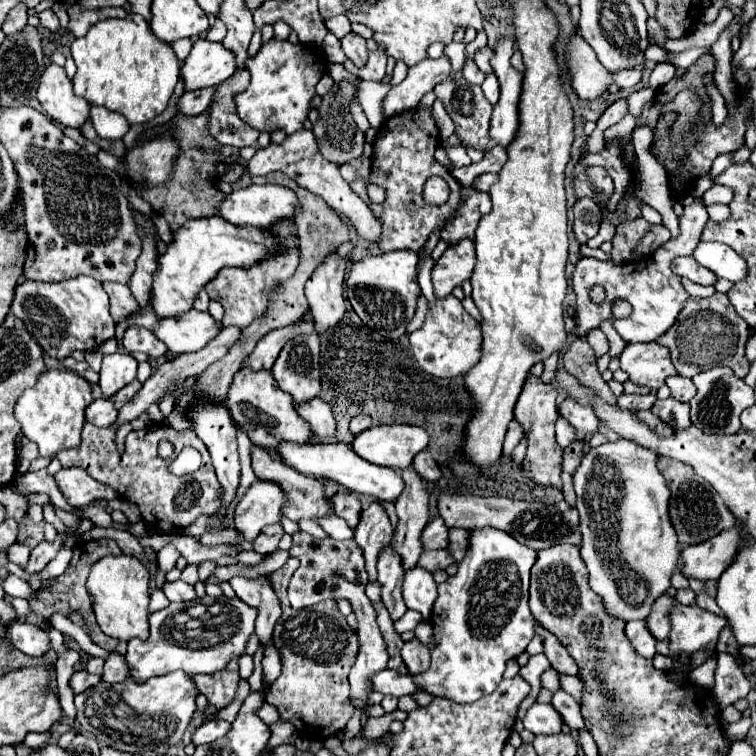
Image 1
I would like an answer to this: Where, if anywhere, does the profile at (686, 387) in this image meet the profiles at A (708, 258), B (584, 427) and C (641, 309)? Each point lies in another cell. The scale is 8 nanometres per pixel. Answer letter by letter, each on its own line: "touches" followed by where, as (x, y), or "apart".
A: apart
B: apart
C: apart

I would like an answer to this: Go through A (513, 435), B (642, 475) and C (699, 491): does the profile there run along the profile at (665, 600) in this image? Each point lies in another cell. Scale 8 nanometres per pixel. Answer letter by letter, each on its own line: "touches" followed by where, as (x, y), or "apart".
A: apart
B: touches (652, 604)
C: apart

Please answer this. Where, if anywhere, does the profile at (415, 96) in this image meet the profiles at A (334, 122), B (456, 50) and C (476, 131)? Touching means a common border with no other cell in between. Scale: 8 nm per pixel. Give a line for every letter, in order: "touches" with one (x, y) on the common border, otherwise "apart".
A: apart
B: touches (449, 61)
C: touches (441, 82)

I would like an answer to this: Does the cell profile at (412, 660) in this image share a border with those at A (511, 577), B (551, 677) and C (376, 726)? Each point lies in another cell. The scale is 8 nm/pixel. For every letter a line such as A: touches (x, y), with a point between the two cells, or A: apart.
A: touches (428, 665)
B: apart
C: apart

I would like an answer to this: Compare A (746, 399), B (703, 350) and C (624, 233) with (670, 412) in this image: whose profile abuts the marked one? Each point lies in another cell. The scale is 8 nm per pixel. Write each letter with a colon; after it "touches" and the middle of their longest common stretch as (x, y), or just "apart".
A: touches (689, 414)
B: apart
C: apart

